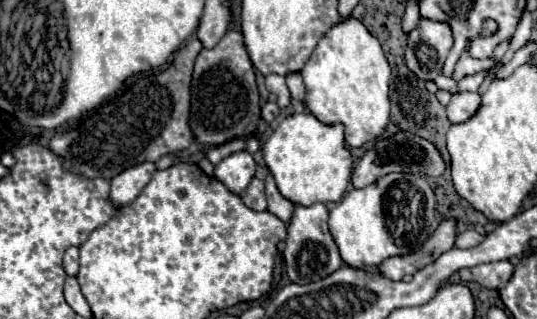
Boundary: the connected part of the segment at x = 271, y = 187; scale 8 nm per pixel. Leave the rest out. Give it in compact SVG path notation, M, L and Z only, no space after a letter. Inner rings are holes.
M271 175L265 179L265 195L267 195L267 211L271 211L275 217L279 217L287 225L293 215L293 205L277 191Z

